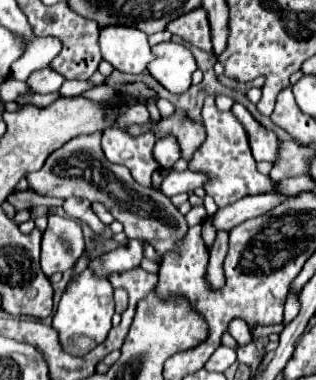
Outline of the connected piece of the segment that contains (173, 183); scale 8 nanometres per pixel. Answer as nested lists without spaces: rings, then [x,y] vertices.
[[[185,170],[185,172],[171,172],[171,174],[167,174],[163,178],[163,182],[159,184],[157,190],[163,196],[167,196],[167,198],[171,198],[175,194],[181,194],[181,192],[191,194],[195,188],[203,186],[203,180],[205,180],[205,176],[197,174],[197,172],[189,172],[189,170]]]

